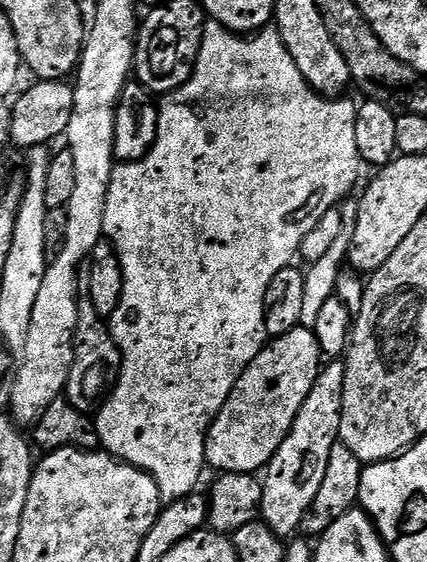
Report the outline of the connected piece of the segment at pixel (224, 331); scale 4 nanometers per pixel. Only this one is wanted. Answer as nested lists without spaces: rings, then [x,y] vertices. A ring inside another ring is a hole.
[[[211,22],[204,27],[203,45],[195,59],[195,69],[191,72],[191,77],[170,93],[164,99],[167,100],[164,104],[158,105],[159,135],[155,137],[151,151],[142,160],[119,162],[111,169],[103,231],[123,267],[121,302],[109,318],[111,336],[123,356],[123,365],[118,380],[98,409],[99,417],[96,415],[93,423],[99,434],[99,444],[120,461],[148,472],[157,482],[160,497],[164,501],[180,500],[182,496],[192,495],[198,489],[195,487],[198,486],[203,468],[207,464],[207,433],[211,422],[230,398],[236,382],[239,381],[239,375],[268,343],[263,311],[267,309],[269,282],[273,282],[273,278],[277,278],[277,274],[294,261],[291,259],[299,256],[299,247],[305,234],[309,234],[309,230],[317,226],[319,219],[344,199],[342,196],[346,192],[353,191],[359,180],[361,157],[357,150],[355,129],[357,104],[356,101],[347,99],[328,98],[314,92],[305,82],[301,70],[297,70],[297,62],[293,62],[285,42],[274,27],[268,26],[254,34],[242,36],[228,32],[221,24]]]

